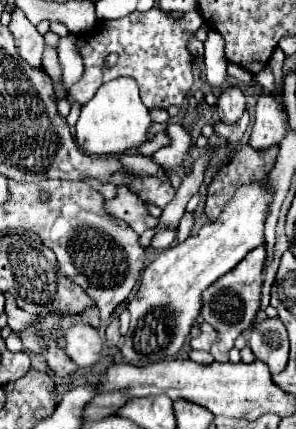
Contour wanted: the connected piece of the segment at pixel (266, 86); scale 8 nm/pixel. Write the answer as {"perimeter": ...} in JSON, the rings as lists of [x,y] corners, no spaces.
{"perimeter":[[[266,68],[266,70],[260,72],[260,74],[256,74],[256,82],[262,86],[262,90],[274,92],[274,76],[272,76],[270,68]]]}

